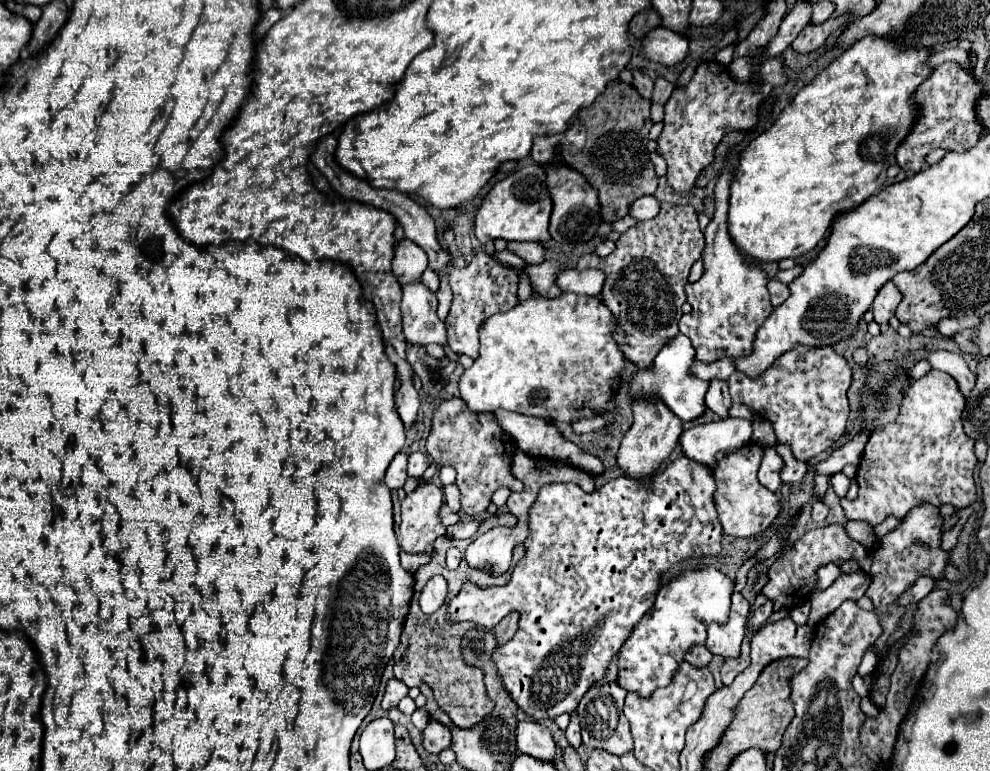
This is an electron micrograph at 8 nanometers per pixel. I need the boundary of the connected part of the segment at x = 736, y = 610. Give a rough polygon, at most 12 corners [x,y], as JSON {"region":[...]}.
{"region":[[733,594],[727,624],[711,624],[705,646],[723,658],[739,656],[749,602]]}

